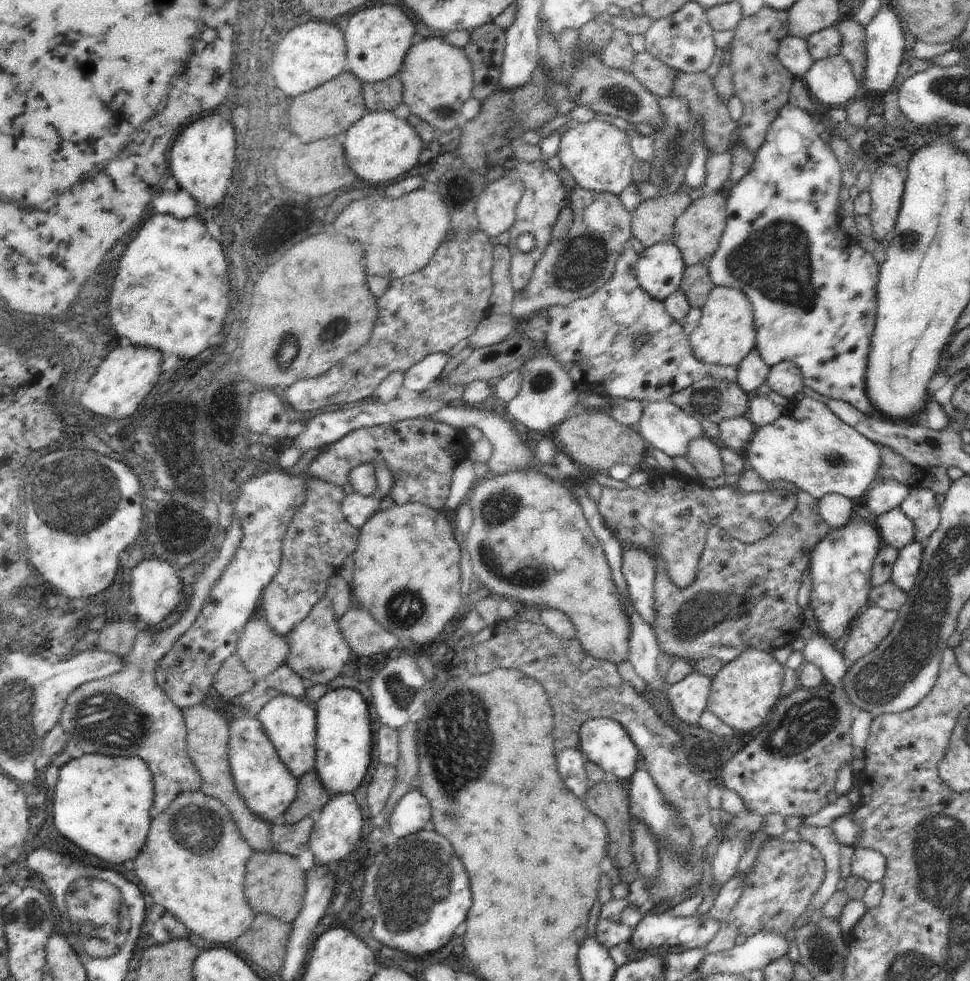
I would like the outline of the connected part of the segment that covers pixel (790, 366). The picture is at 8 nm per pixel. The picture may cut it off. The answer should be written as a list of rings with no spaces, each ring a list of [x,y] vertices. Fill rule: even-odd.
[[[782,361],[770,368],[765,383],[787,399],[794,399],[804,385],[801,368],[792,361]]]

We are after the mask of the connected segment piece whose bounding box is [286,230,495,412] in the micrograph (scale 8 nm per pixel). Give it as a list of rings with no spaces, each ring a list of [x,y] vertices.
[[[480,230],[466,240],[446,241],[422,270],[391,281],[386,294],[377,299],[377,319],[371,337],[345,359],[339,360],[328,372],[313,379],[300,379],[286,389],[286,400],[300,412],[320,410],[332,404],[346,404],[368,398],[376,387],[394,371],[407,372],[411,366],[432,353],[447,353],[458,342],[468,338],[479,322],[489,314],[489,298],[493,291],[491,270],[495,246]]]

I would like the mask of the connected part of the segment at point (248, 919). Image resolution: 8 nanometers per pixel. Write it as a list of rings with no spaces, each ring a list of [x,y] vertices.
[[[200,790],[178,795],[167,806],[167,809],[164,809],[155,819],[151,819],[151,827],[147,836],[146,846],[143,846],[143,848],[144,850],[139,852],[138,856],[133,860],[134,874],[146,886],[153,901],[157,905],[162,905],[169,913],[174,914],[178,920],[182,920],[190,934],[196,934],[204,938],[204,940],[216,942],[217,944],[226,944],[226,942],[234,942],[252,926],[255,914],[245,897],[245,876],[248,859],[255,850],[249,845],[249,842],[244,840],[236,821],[232,818],[231,812],[218,799],[206,796]]]

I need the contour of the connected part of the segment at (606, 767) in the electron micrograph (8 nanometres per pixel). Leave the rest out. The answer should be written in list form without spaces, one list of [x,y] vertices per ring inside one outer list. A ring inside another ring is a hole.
[[[608,717],[587,720],[579,728],[579,743],[580,751],[586,754],[590,762],[598,764],[609,778],[626,780],[626,778],[631,778],[637,769],[638,749],[628,736],[627,730],[618,721]]]

